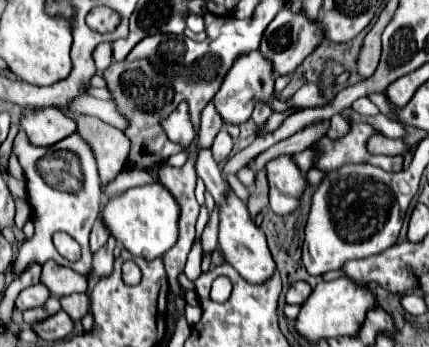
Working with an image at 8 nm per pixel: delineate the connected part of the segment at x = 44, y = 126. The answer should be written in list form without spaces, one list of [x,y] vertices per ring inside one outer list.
[[[23,111],[21,115],[21,129],[27,133],[33,145],[49,147],[71,135],[77,129],[75,119],[61,115],[59,111]]]

